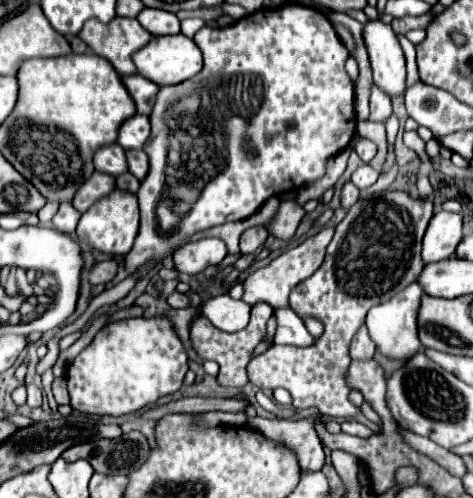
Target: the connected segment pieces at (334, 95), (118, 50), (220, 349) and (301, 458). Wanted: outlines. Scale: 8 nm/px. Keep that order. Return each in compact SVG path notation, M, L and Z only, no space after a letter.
M284 5L280 9L260 9L252 15L246 15L244 19L222 27L222 29L210 29L210 27L202 27L196 35L194 35L194 43L200 47L202 51L204 66L198 77L188 79L184 83L170 85L170 87L162 87L156 95L156 103L152 107L152 115L150 115L150 125L152 125L152 133L148 137L148 143L144 143L144 153L150 159L150 169L148 175L140 181L140 191L138 195L138 203L140 203L140 231L136 237L136 243L132 247L132 251L126 255L126 271L128 275L136 273L136 269L146 263L148 259L156 259L160 257L164 251L168 251L174 245L180 245L186 237L190 237L196 231L208 229L208 227L216 227L228 221L242 221L250 215L254 215L262 203L274 195L280 193L290 193L290 191L298 191L302 185L312 183L316 179L320 179L326 171L326 161L330 159L330 155L340 153L342 149L346 149L354 137L356 131L356 113L354 113L354 83L348 77L344 63L348 59L348 49L342 45L340 37L336 35L332 23L328 21L328 17L324 13L320 13L314 7L306 7L306 5Z
M114 17L110 23L88 19L78 37L100 57L108 59L120 75L136 73L132 53L142 49L152 35L136 21L128 17Z
M256 303L252 305L252 313L250 313L250 323L246 329L242 329L240 333L224 333L220 329L216 329L206 317L196 317L192 323L192 347L194 351L202 357L202 359L214 359L220 365L220 373L218 373L218 381L220 385L228 385L228 387L244 387L248 383L246 377L246 365L252 359L252 351L254 347L264 339L266 335L266 323L272 315L272 307L268 303Z
M318 415L300 419L300 421L254 417L254 419L248 419L248 425L264 433L268 439L274 439L280 445L292 447L296 451L300 469L318 471L324 467L324 459L326 459L324 449L314 431L314 421L318 419L320 419Z

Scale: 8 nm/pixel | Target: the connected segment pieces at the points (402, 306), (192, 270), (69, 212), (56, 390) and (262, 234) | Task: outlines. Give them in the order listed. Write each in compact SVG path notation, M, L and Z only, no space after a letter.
M418 283L408 285L404 291L400 291L398 295L394 295L392 299L374 305L368 315L366 315L366 327L368 333L372 337L372 341L376 343L376 349L394 361L404 361L408 357L412 357L414 353L420 351L422 343L418 339L418 327L416 327L416 317L418 317L418 307L420 307L420 297L422 297L422 287Z
M206 237L196 243L184 245L178 251L174 251L174 269L188 275L198 275L208 267L216 267L224 257L228 255L228 249L222 239Z
M62 203L58 213L54 215L52 219L52 225L62 231L62 233L74 233L76 231L76 225L78 225L78 219L80 219L80 213L72 207L72 203Z
M65 378L55 379L52 383L52 393L58 405L69 404L70 397L67 390L67 381Z
M250 227L250 229L246 229L246 231L240 235L240 251L242 251L244 255L256 251L260 245L264 245L266 237L268 237L266 227Z

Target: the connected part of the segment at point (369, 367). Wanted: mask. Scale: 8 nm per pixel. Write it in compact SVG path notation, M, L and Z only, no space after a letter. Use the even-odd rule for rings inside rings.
M370 359L370 361L352 361L348 371L346 371L346 379L348 379L348 387L350 389L358 389L362 391L364 399L376 399L378 405L384 405L384 409L388 411L388 405L386 405L386 379L384 379L384 371L382 367Z

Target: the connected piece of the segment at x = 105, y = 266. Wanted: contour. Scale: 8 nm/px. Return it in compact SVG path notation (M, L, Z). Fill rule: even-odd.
M114 259L96 263L92 273L90 273L90 283L92 285L106 285L106 283L110 283L114 279L116 273L118 273L118 263Z

